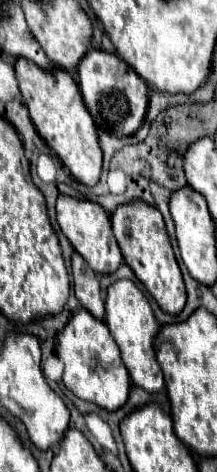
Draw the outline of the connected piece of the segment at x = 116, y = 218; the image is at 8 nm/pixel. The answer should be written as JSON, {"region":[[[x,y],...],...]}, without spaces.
{"region":[[[133,200],[119,206],[111,214],[111,224],[113,224],[113,234],[117,238],[117,244],[123,252],[125,262],[131,266],[131,270],[147,288],[147,292],[157,300],[161,310],[169,314],[181,312],[187,300],[187,292],[185,292],[183,274],[173,254],[161,212],[143,200]]]}

